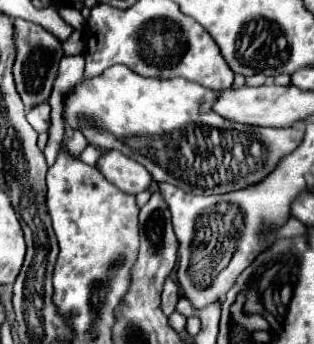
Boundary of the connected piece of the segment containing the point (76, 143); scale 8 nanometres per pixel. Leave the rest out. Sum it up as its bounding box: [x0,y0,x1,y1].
[64,131,88,159]

